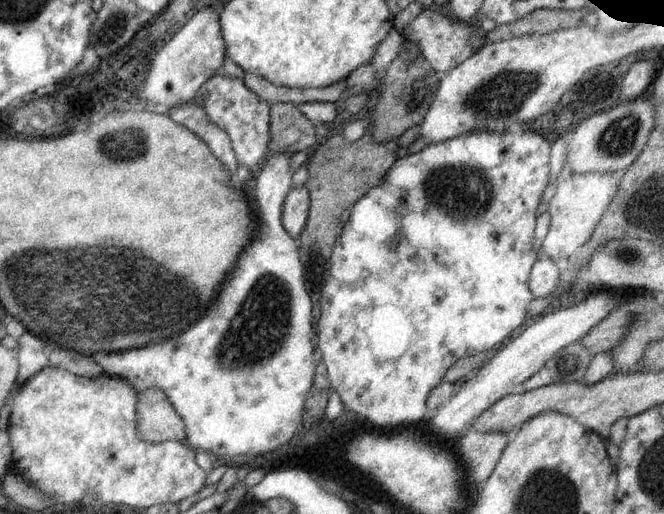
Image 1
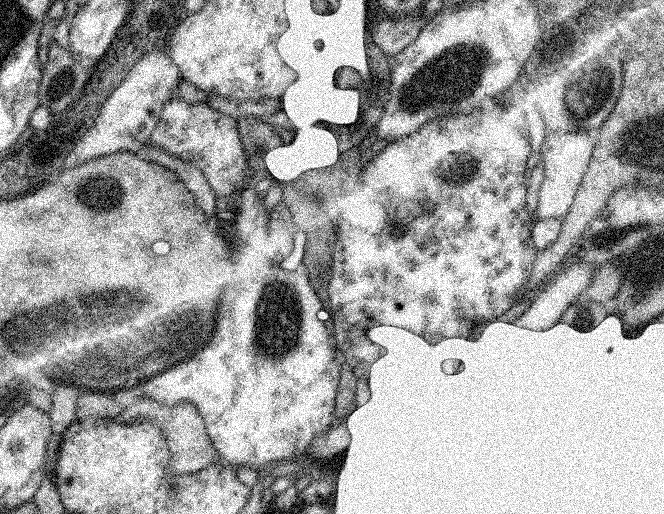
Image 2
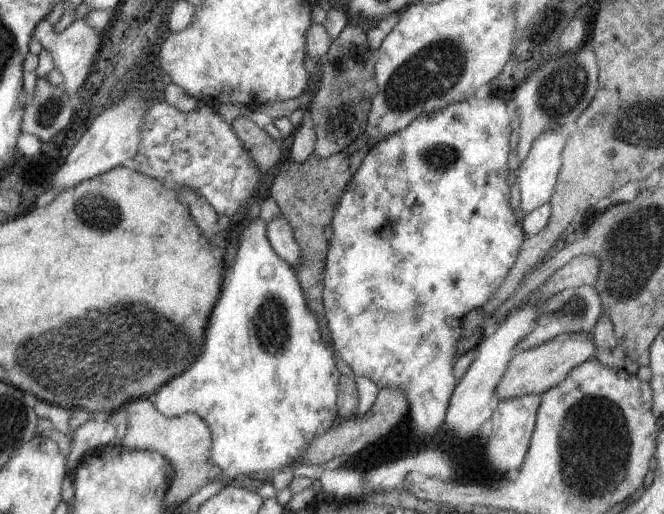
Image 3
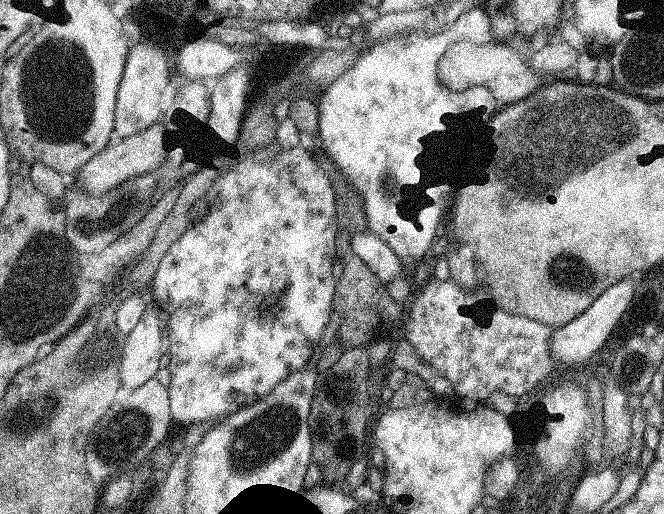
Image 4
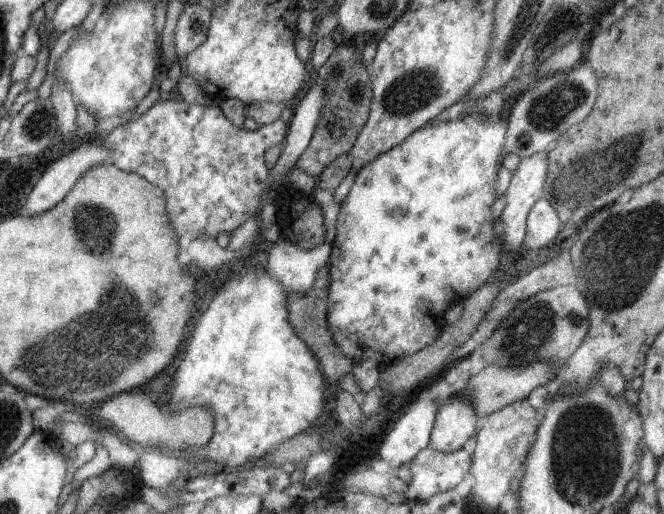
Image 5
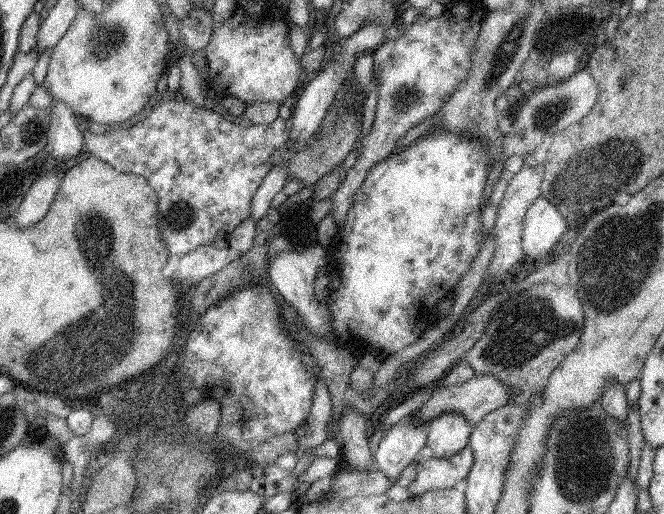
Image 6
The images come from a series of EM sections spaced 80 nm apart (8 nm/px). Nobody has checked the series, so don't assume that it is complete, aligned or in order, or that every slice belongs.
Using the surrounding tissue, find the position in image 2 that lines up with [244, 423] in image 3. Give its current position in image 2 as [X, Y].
[236, 411]

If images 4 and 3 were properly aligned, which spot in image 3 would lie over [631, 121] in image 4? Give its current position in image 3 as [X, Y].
[21, 363]

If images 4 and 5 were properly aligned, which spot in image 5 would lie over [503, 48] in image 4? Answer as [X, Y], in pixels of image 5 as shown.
[141, 448]

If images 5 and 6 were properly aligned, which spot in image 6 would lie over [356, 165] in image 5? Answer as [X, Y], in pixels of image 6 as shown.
[356, 165]

